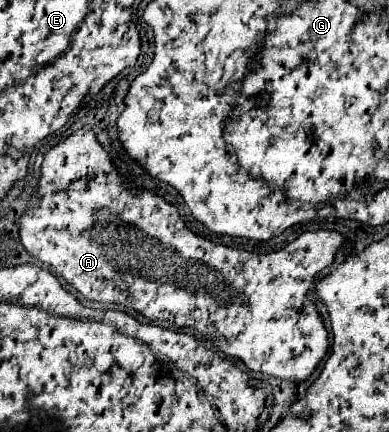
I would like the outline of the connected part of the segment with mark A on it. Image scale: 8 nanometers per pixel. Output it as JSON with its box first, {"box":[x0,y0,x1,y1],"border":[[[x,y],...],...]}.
{"box":[20,128,344,382],"border":[[[82,128],[82,130],[74,132],[72,136],[62,140],[58,146],[54,146],[50,152],[46,152],[44,162],[42,162],[42,178],[40,178],[38,192],[30,200],[30,208],[20,218],[20,240],[32,256],[40,256],[42,264],[50,266],[58,276],[62,276],[70,286],[74,286],[74,290],[78,290],[84,298],[94,300],[94,302],[102,302],[102,304],[120,304],[120,306],[136,310],[138,314],[144,314],[150,320],[168,320],[168,322],[172,322],[180,328],[196,330],[196,332],[204,334],[206,338],[210,338],[218,346],[218,350],[226,352],[228,356],[234,356],[234,358],[242,360],[248,370],[264,372],[264,374],[270,374],[274,378],[282,378],[282,380],[304,382],[314,372],[314,368],[320,364],[320,360],[326,356],[326,350],[328,350],[328,344],[330,344],[328,342],[328,332],[322,324],[322,318],[320,318],[316,306],[312,304],[310,292],[312,292],[316,274],[332,264],[336,250],[342,246],[342,242],[344,242],[342,234],[338,234],[334,230],[304,232],[294,242],[290,242],[286,248],[282,248],[278,252],[270,252],[270,254],[252,254],[252,252],[244,252],[244,250],[228,248],[224,244],[210,242],[210,240],[190,232],[186,228],[186,224],[182,222],[182,218],[178,216],[176,208],[172,204],[168,204],[166,200],[162,200],[160,196],[156,196],[148,190],[130,190],[130,188],[126,188],[124,178],[116,172],[110,156],[98,144],[96,134],[90,128]]]}

